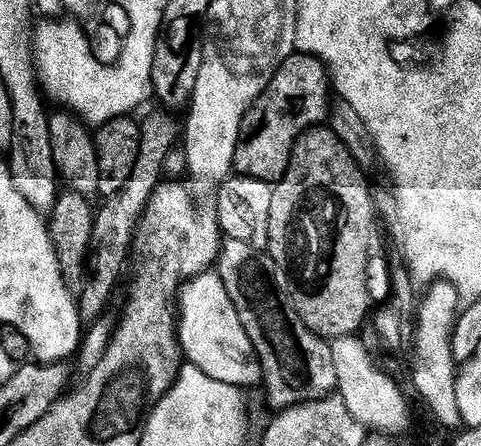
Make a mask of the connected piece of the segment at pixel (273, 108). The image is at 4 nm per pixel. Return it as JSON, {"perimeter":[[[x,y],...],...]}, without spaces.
{"perimeter":[[[293,52],[278,64],[266,88],[244,113],[232,157],[232,170],[269,184],[282,176],[294,140],[309,126],[323,123],[330,109],[328,68],[312,54]]]}

